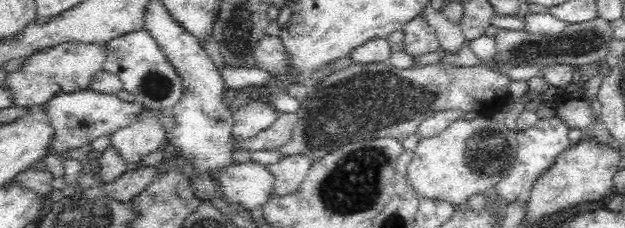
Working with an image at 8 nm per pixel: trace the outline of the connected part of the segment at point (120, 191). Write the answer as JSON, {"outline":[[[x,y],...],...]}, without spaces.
{"outline":[[[143,167],[131,168],[112,182],[103,182],[100,185],[102,195],[114,197],[114,200],[129,201],[134,195],[138,195],[148,183],[152,182],[154,175],[164,171],[164,168]]]}

